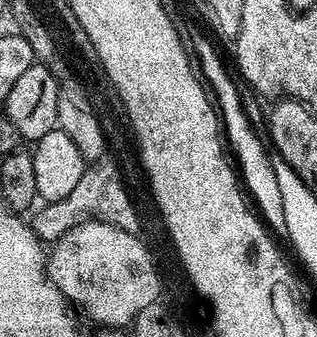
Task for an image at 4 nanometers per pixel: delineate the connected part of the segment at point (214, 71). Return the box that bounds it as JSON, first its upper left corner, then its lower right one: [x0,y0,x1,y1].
[191,33,288,240]

